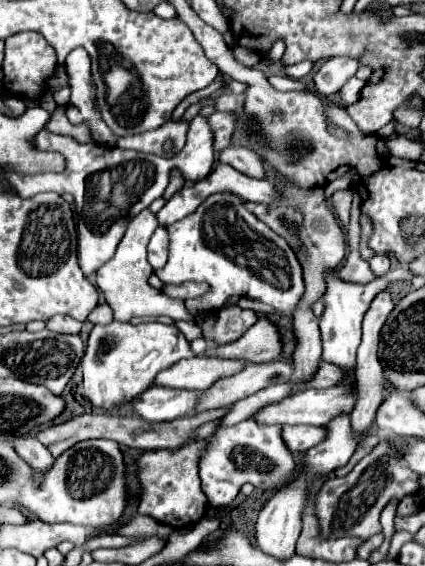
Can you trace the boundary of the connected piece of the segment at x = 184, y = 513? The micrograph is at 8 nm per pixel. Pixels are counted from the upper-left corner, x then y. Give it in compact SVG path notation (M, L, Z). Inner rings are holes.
M197 441L183 449L177 449L175 453L163 449L163 451L149 451L139 457L137 475L143 493L137 511L141 515L149 515L155 521L165 523L173 529L191 527L201 519L201 515L205 515L205 507L209 507L209 503L207 495L201 491L201 481L197 475L197 451L201 451L203 445L205 441Z

